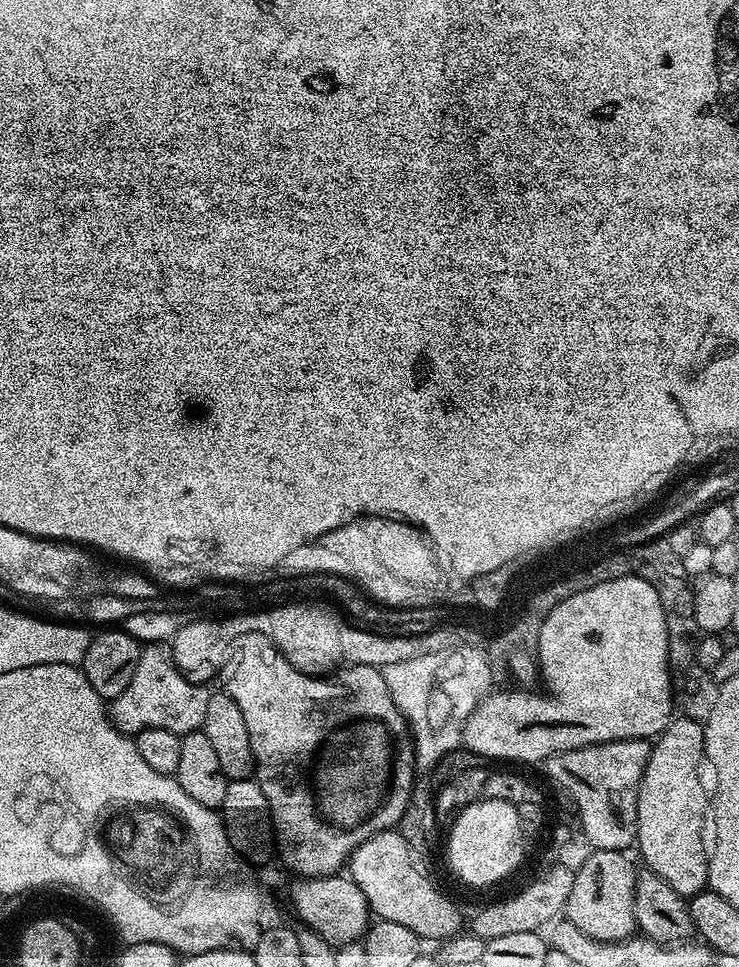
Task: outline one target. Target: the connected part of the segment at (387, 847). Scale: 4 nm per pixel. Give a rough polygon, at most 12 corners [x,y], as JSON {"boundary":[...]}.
{"boundary":[[376,830],[346,868],[373,917],[424,942],[461,931],[399,831]]}

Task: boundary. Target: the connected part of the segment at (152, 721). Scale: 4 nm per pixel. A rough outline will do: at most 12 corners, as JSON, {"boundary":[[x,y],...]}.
{"boundary":[[145,643],[130,686],[116,728],[184,737],[203,729],[209,689],[171,643]]}

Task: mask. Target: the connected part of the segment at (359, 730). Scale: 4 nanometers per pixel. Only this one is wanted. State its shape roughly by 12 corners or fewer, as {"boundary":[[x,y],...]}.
{"boundary":[[375,720],[320,768],[314,795],[328,822],[367,817],[390,776],[390,733]]}

